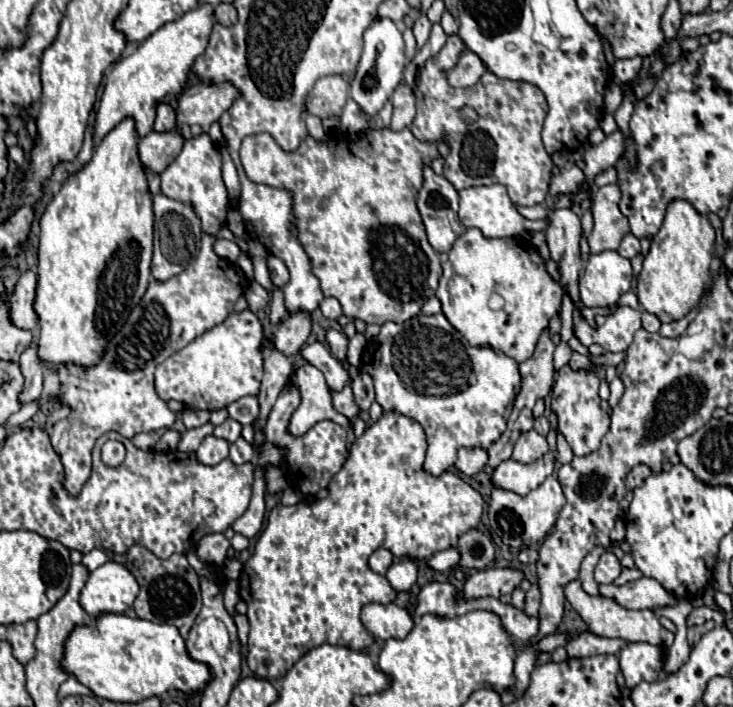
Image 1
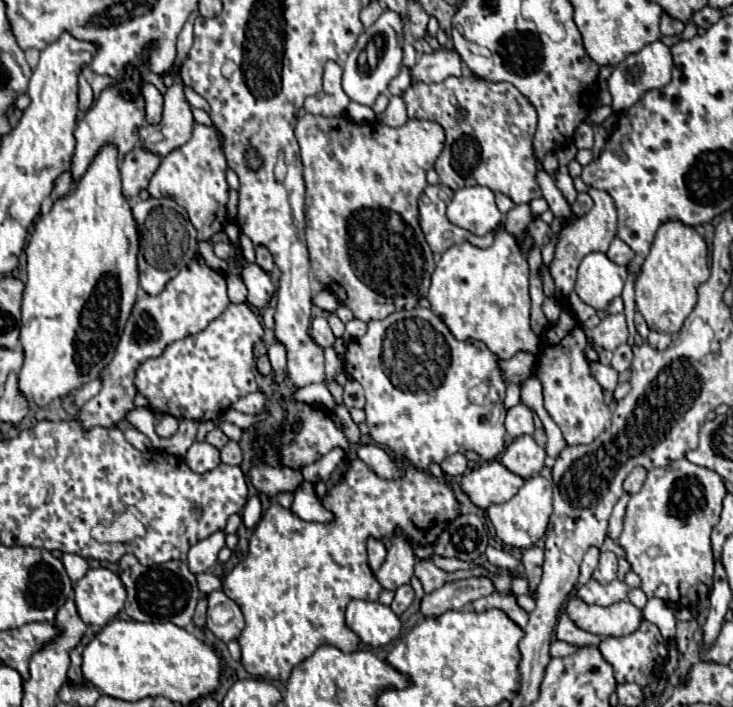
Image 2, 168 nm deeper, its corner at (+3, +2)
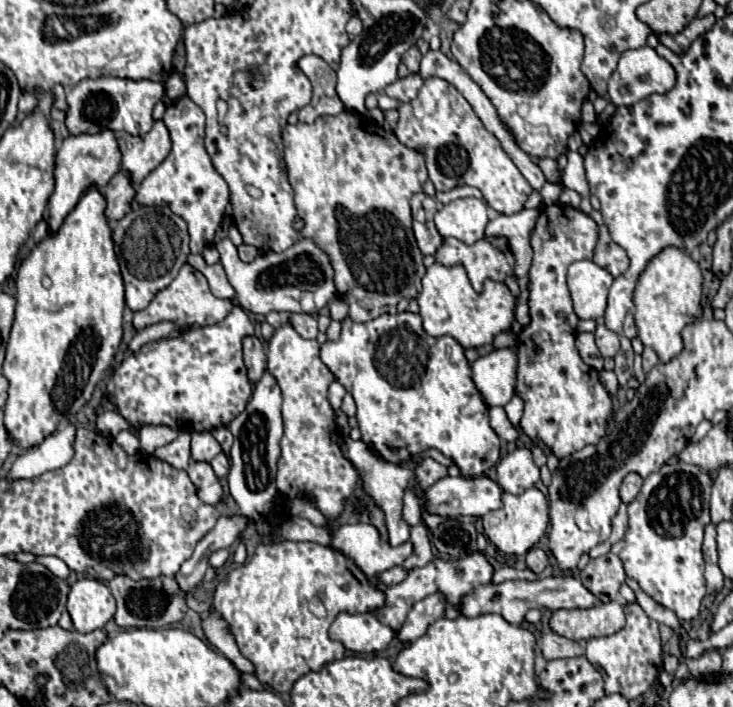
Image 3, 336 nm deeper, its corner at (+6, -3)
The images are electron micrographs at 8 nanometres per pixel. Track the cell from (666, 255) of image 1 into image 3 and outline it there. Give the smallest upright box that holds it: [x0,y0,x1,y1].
[634,246,702,362]

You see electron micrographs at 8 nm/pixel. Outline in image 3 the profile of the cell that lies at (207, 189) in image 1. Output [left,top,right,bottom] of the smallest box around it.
[136,96,230,254]

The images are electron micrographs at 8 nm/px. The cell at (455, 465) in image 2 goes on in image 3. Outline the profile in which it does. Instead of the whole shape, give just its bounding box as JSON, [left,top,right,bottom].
[414,458,448,488]

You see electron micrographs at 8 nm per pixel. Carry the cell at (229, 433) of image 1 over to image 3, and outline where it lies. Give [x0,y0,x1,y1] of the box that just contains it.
[192,432,222,462]

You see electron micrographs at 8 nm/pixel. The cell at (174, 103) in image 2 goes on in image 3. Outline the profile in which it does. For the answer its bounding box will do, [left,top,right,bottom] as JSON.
[118,120,172,184]

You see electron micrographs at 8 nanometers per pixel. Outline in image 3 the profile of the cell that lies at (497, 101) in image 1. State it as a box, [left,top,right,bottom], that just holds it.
[394,78,532,214]

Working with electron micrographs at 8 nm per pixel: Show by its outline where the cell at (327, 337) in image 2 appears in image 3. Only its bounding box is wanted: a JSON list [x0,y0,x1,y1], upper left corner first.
[290,314,318,338]

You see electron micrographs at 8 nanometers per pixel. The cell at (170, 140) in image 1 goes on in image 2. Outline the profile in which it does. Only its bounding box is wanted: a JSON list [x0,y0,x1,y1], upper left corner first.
[121,147,161,199]

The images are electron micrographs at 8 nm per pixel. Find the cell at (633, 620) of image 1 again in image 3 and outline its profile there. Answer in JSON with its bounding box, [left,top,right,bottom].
[550,602,626,640]

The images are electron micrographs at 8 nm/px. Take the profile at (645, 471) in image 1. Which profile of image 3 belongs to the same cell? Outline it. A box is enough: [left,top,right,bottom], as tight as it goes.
[620,474,642,504]

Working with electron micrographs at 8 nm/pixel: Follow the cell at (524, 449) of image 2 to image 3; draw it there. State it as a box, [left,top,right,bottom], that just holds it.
[496,446,540,494]

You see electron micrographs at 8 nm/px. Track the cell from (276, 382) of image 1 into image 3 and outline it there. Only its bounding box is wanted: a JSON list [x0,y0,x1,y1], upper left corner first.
[244,336,266,382]

